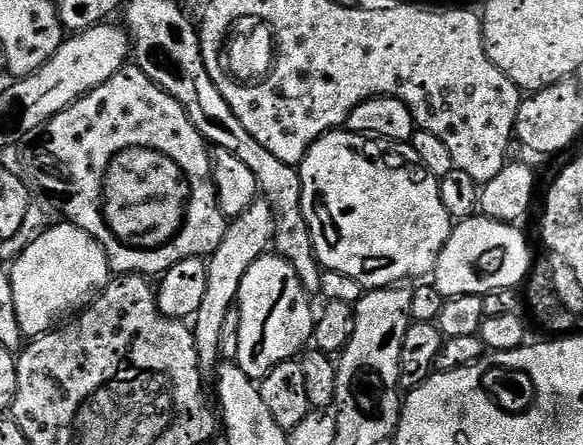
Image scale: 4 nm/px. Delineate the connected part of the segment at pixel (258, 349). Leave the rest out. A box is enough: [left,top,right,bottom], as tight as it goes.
[234,252,314,380]

